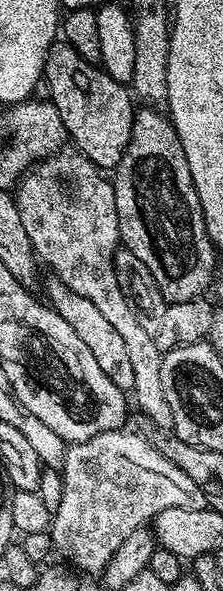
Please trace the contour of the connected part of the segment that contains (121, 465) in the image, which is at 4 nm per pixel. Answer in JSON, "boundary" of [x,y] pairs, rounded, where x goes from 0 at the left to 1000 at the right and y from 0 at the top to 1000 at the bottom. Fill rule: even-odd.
{"boundary":[[[565,726],[466,729],[368,750],[318,750],[291,758],[291,785],[265,792],[278,807],[278,846],[265,861],[229,871],[220,907],[238,910],[238,931],[278,948],[305,949],[350,968],[386,966],[417,973],[466,968],[516,929],[552,922],[570,902],[655,890],[704,876],[731,861],[834,858],[897,861],[924,856],[910,834],[803,787],[749,780],[731,766],[686,755],[664,741],[592,736]]]}

